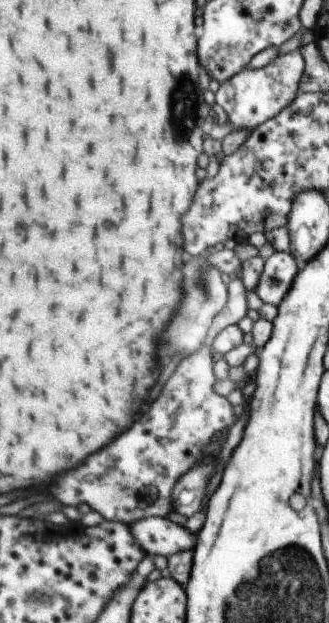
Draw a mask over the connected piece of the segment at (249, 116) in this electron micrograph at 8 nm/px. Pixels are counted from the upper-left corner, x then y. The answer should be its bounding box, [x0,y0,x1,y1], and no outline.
[215,49,306,132]

